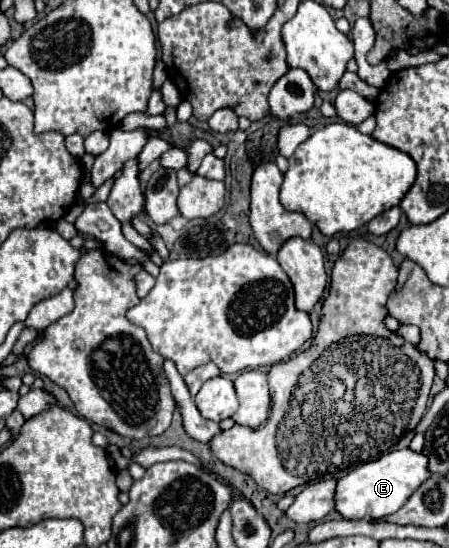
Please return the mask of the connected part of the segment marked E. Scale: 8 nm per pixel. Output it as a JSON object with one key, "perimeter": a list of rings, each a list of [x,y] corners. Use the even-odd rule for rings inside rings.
{"perimeter":[[[409,448],[387,452],[377,460],[359,464],[349,474],[341,476],[335,486],[335,512],[339,512],[347,520],[363,520],[363,518],[385,518],[397,512],[407,498],[429,478],[427,458],[421,452],[413,452]]]}

